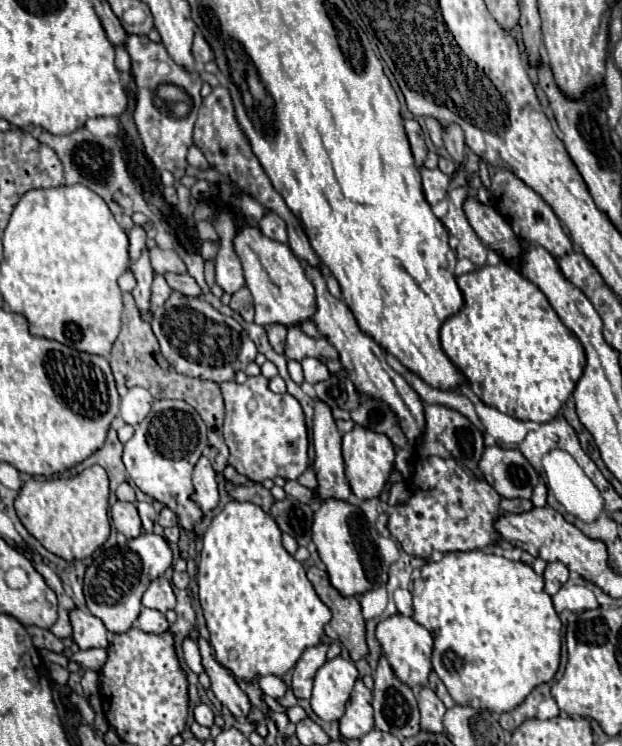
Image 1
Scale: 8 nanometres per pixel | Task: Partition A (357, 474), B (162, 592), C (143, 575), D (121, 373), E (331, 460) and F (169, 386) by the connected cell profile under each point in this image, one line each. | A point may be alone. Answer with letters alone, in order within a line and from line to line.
A
B
C
D F
E

